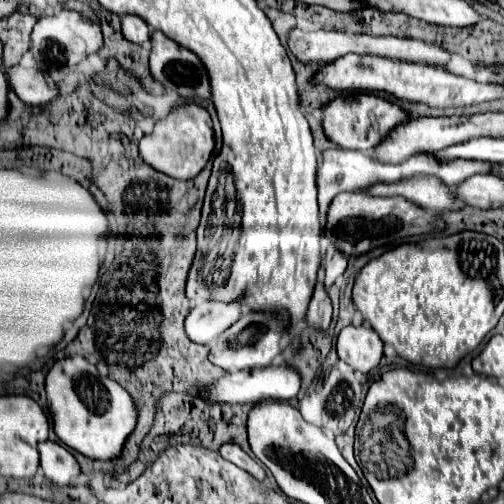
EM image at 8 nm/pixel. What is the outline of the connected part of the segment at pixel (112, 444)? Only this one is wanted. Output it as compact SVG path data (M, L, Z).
M71 356L53 364L45 380L45 390L53 428L63 444L93 460L115 460L121 456L139 414L135 400L131 400L131 394L119 382L101 376L85 358Z

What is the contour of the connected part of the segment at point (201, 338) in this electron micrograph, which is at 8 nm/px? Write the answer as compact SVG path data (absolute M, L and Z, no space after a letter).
M205 300L191 304L191 310L185 318L187 336L197 344L211 344L219 338L229 326L233 326L241 316L241 300L233 304L219 300Z

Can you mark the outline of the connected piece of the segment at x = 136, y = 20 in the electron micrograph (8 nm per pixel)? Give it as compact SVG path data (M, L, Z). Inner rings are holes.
M131 14L121 18L121 28L123 28L123 36L135 44L149 42L151 32L153 32L145 20L141 20L139 16L131 16Z

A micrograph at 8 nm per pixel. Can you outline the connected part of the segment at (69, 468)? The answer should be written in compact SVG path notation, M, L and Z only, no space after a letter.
M41 442L41 470L45 478L57 486L71 486L81 476L81 466L75 456L57 442Z

